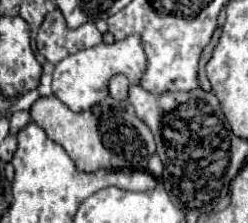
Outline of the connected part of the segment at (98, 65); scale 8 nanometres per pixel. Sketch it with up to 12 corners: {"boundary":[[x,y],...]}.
{"boundary":[[140,35],[100,43],[54,67],[52,93],[72,111],[108,95],[114,75],[140,83]]}

